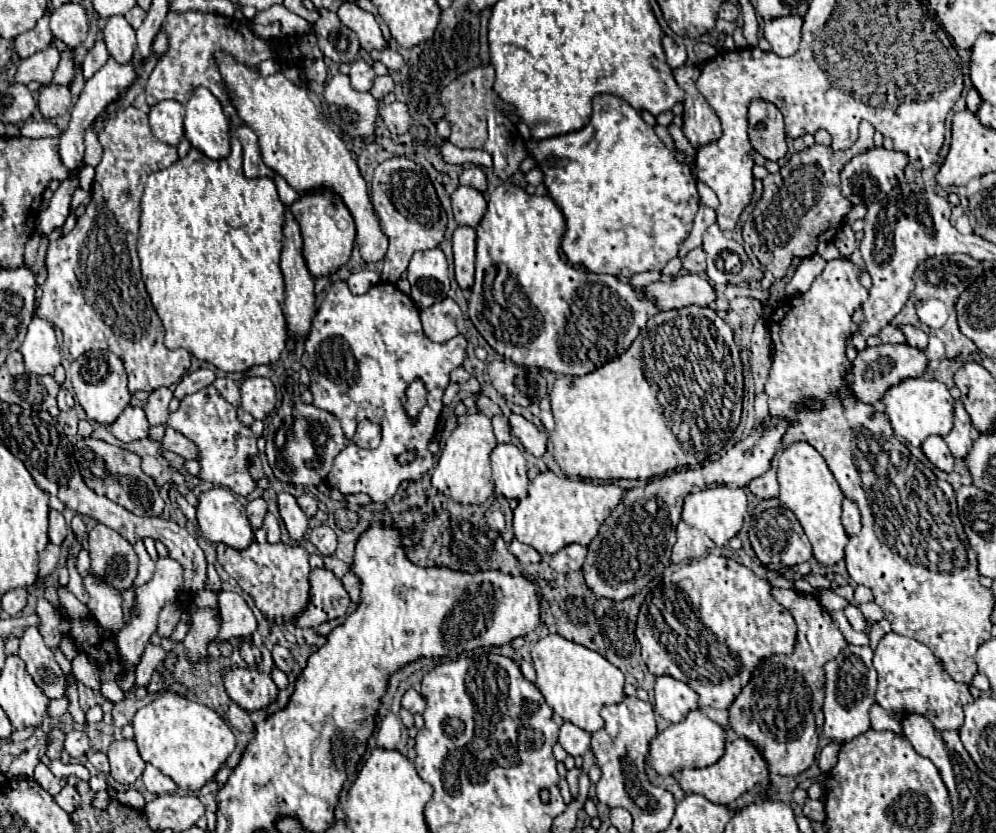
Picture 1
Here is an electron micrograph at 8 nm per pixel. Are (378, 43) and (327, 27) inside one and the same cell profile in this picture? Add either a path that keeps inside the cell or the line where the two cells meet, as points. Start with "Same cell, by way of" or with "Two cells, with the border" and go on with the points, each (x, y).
Two cells, with the border (335, 12), (338, 15), (338, 18), (346, 26), (348, 26), (350, 30), (353, 30), (356, 33), (362, 52)

